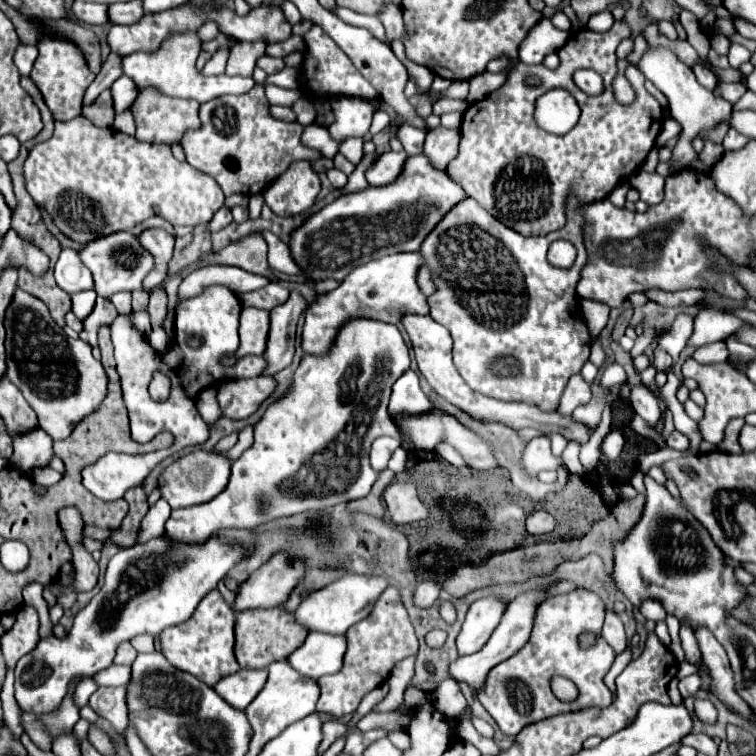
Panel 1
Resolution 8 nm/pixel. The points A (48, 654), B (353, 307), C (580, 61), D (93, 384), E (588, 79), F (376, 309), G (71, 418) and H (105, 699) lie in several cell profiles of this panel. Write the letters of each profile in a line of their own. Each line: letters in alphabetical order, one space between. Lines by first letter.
A
B F
C
D G
E
H

